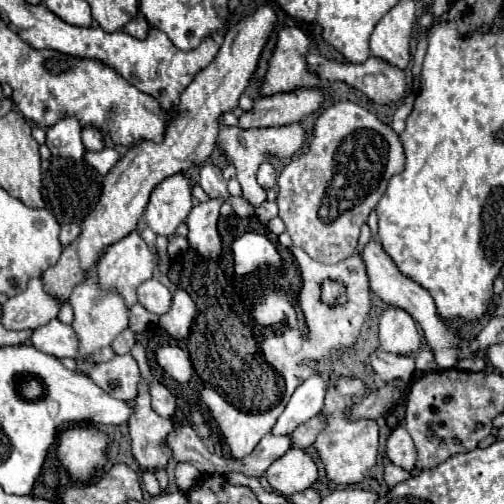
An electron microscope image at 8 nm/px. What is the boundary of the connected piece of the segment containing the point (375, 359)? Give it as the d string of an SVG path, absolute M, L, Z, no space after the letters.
M376 349L370 355L370 365L380 375L382 381L402 379L404 385L412 381L412 375L416 369L416 363L410 355L392 355L392 353L386 353L380 349Z

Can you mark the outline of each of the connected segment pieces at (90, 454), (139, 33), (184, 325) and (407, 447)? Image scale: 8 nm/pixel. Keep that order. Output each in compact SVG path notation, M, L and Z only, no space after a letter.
M72 427L60 433L60 445L56 455L62 467L76 481L88 481L94 471L104 465L106 445L106 435L96 433L88 427Z
M136 15L128 25L126 25L124 29L126 29L126 31L130 29L130 35L132 35L132 37L136 37L136 39L146 39L146 37L148 37L150 25L148 25L148 21L144 19L144 15Z
M174 291L174 301L172 301L172 309L160 317L158 325L174 339L184 339L190 331L190 325L194 321L194 313L196 313L196 305L190 299L190 295L186 291Z
M398 425L396 429L392 429L392 433L386 441L386 453L394 465L398 465L406 471L414 469L416 449L414 449L414 443L412 443L412 437L410 437L406 425Z

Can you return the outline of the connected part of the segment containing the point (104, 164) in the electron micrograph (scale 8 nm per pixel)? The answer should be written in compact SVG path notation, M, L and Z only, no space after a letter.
M104 147L102 151L86 151L84 153L84 161L90 163L102 175L106 175L116 165L118 159L120 159L120 155L114 149L108 149L108 147Z

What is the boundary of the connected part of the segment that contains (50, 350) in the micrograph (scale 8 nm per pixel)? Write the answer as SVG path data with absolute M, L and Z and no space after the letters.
M52 319L48 325L38 327L32 335L32 345L48 355L62 357L78 357L78 337L72 329L72 325L60 323L58 319Z

